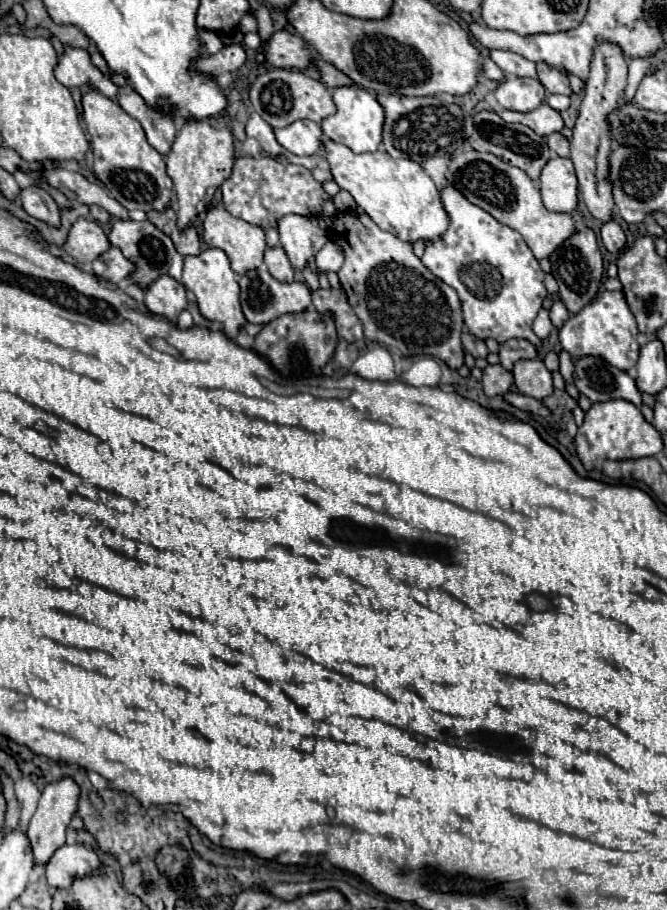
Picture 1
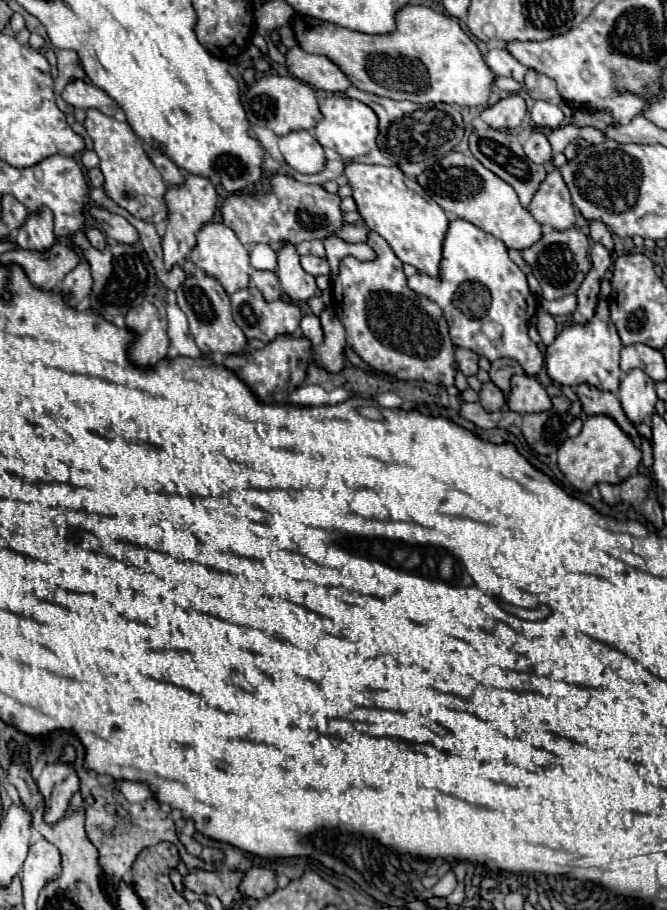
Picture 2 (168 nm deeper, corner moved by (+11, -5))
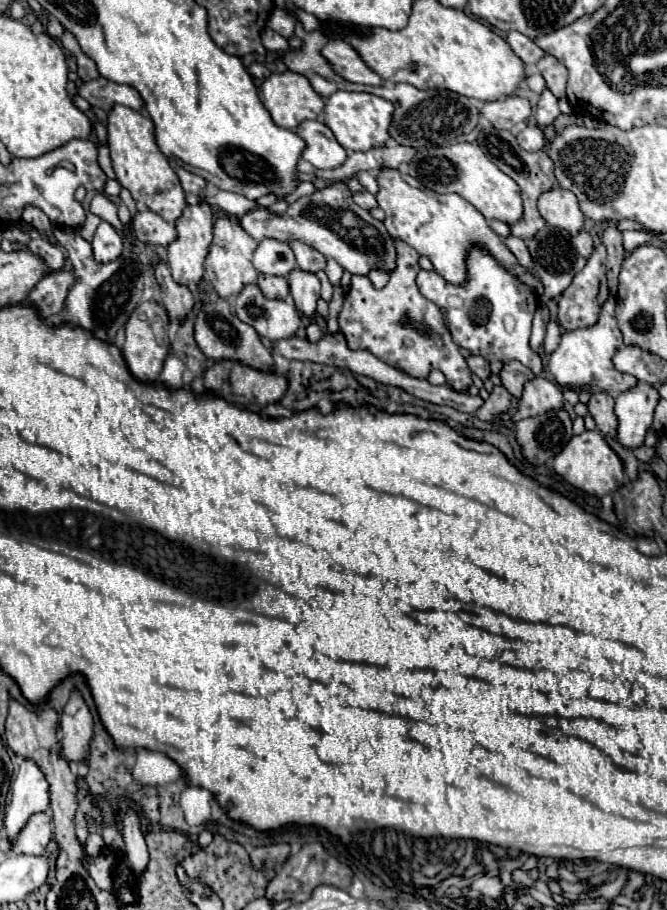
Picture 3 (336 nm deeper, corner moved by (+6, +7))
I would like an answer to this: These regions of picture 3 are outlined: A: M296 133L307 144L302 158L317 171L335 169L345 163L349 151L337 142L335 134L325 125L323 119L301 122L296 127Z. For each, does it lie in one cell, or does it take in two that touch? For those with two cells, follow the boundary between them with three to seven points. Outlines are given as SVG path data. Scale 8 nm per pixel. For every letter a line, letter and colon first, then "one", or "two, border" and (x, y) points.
A: one

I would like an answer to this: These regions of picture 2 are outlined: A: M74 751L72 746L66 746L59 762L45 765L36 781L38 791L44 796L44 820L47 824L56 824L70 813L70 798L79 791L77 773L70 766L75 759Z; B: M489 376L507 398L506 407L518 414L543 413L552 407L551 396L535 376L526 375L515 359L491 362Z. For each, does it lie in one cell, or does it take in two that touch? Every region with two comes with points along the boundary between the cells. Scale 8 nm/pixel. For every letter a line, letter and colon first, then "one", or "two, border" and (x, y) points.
A: one
B: two, border (524, 374), (517, 373), (509, 380), (509, 390), (506, 396)

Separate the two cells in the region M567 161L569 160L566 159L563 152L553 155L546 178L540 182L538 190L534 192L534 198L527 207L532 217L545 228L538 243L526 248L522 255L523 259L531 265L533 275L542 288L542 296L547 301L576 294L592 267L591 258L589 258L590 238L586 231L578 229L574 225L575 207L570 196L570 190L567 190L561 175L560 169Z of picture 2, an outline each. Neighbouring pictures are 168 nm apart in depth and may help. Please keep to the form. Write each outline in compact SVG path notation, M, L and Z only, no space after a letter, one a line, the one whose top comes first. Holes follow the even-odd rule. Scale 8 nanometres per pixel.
M563 152L553 155L546 178L540 182L527 207L540 225L557 231L575 227L575 207L560 170L567 161Z
M546 227L538 243L526 248L522 252L523 259L531 265L533 275L542 288L542 296L547 301L562 299L567 295L576 294L580 284L584 282L586 274L592 267L589 258L590 238L586 231L573 227L557 231L557 229Z

